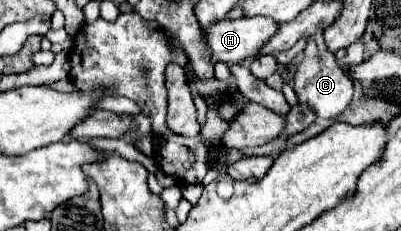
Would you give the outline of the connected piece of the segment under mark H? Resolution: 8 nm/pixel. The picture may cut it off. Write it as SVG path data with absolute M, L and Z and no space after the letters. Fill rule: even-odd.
M255 16L255 18L239 18L239 20L219 20L203 30L203 42L211 52L211 64L227 62L237 64L243 58L251 58L259 52L259 48L275 34L277 24L271 18Z

